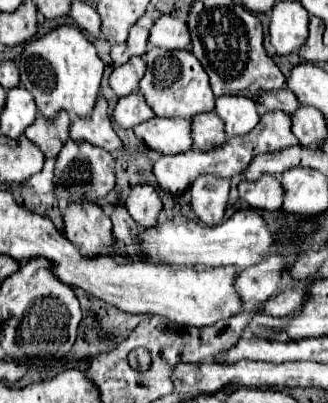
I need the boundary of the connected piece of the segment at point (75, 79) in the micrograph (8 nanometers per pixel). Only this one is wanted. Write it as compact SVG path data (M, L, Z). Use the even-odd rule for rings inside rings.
M58 27L42 39L34 39L24 45L22 55L16 59L20 69L20 85L32 93L38 111L54 121L60 111L74 113L82 119L92 115L98 99L100 81L104 73L104 63L96 55L94 45L76 27Z

